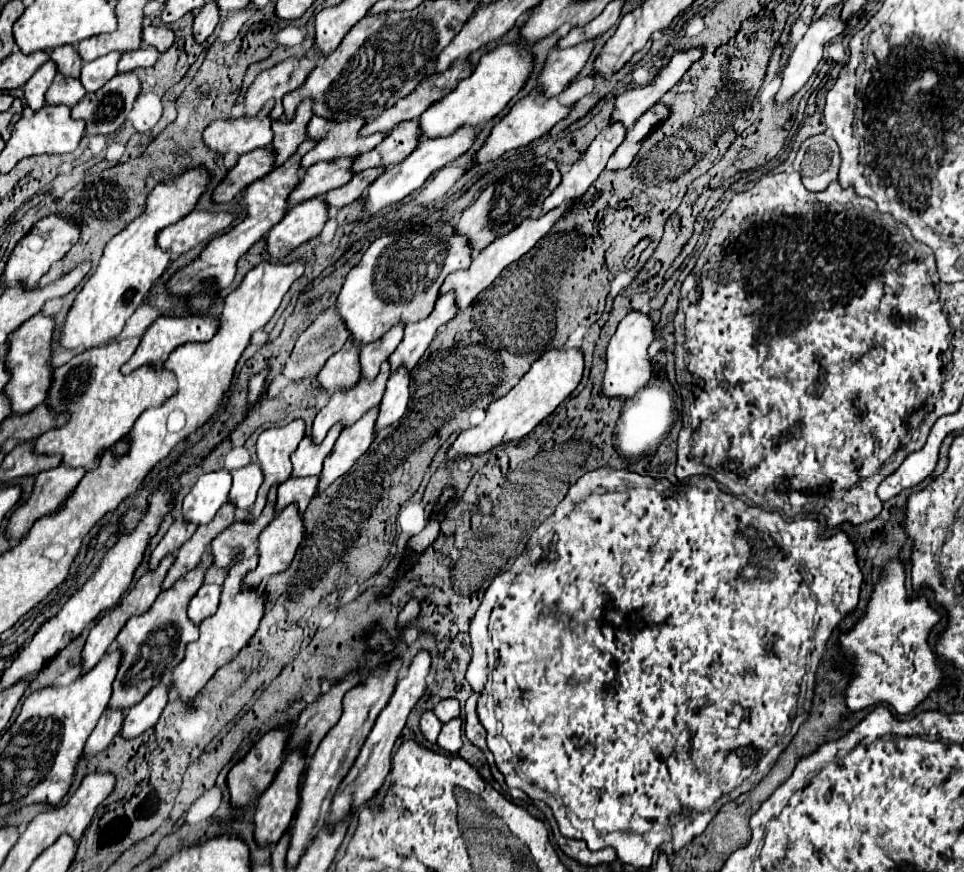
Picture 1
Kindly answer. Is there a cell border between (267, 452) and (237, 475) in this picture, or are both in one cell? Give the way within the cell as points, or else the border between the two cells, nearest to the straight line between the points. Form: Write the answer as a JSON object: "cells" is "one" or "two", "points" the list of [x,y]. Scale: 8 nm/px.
{"cells":"two","points":[[248,515],[249,511],[253,508],[253,505],[255,504],[258,490],[260,489],[260,486],[263,482],[262,467],[255,461]]}

